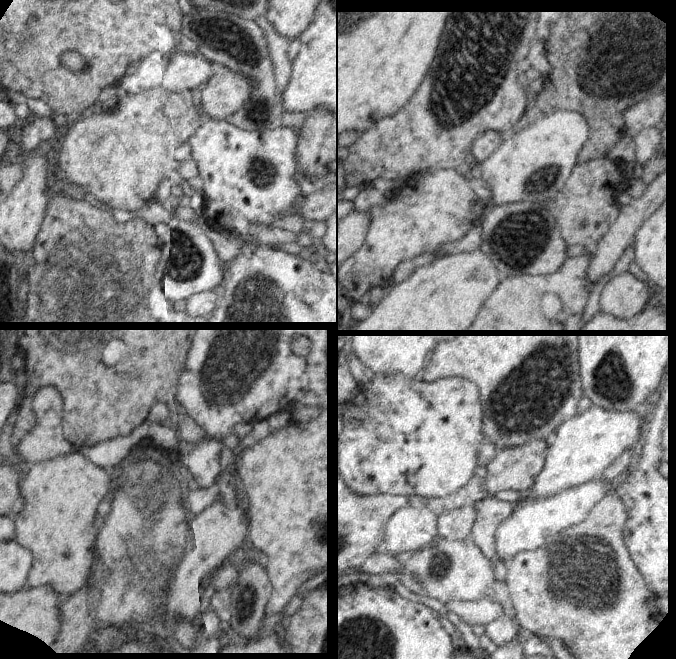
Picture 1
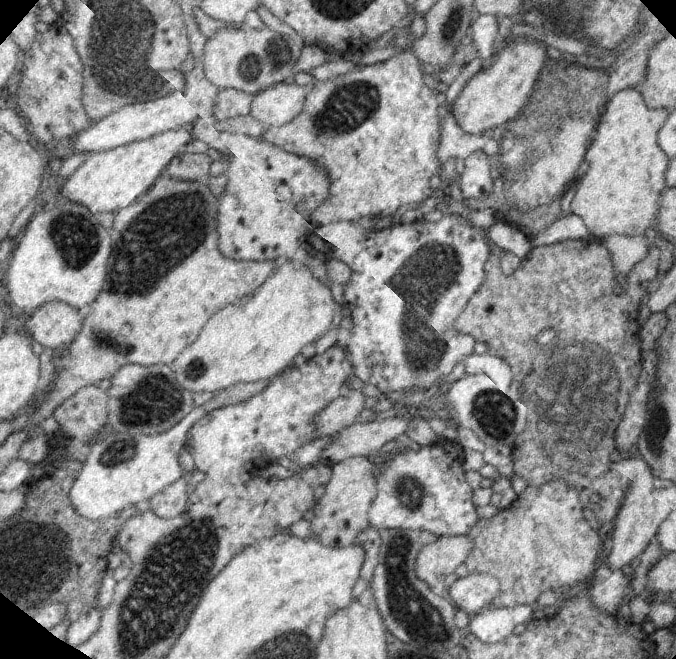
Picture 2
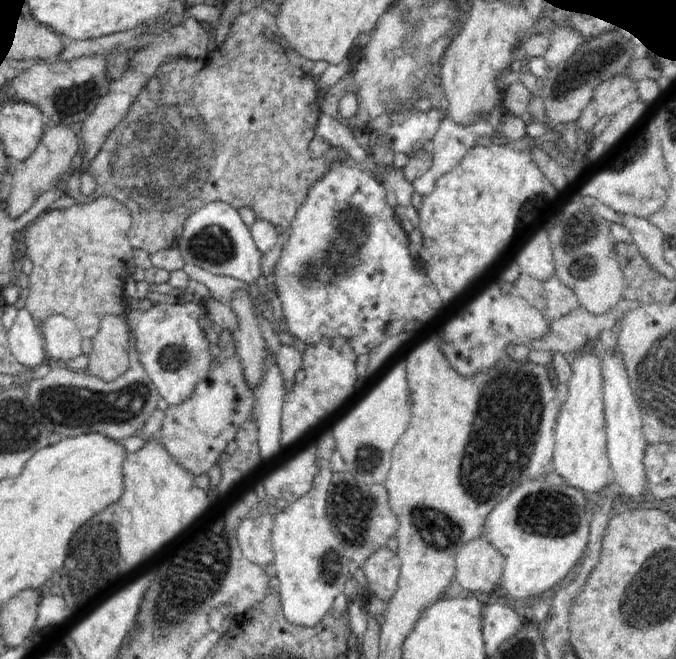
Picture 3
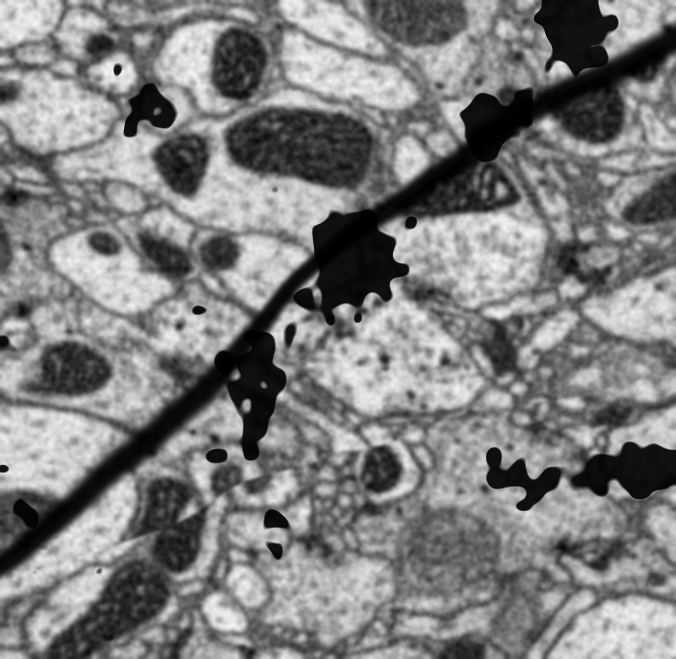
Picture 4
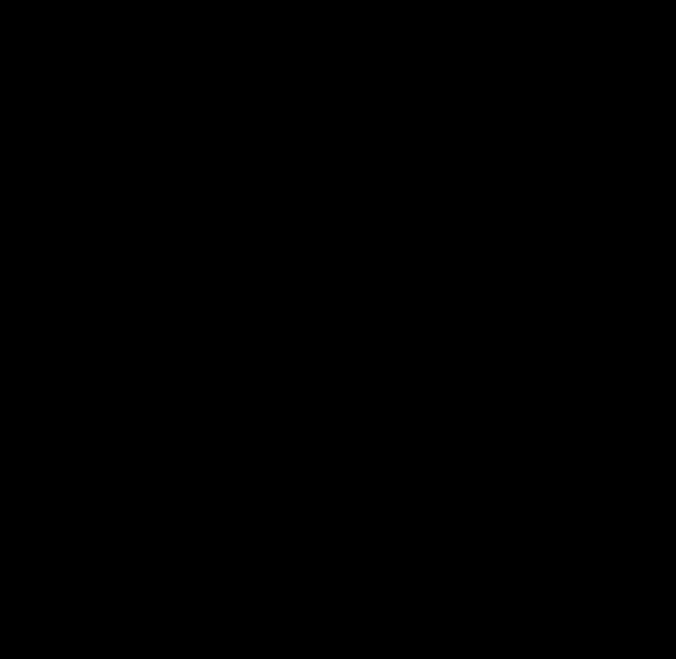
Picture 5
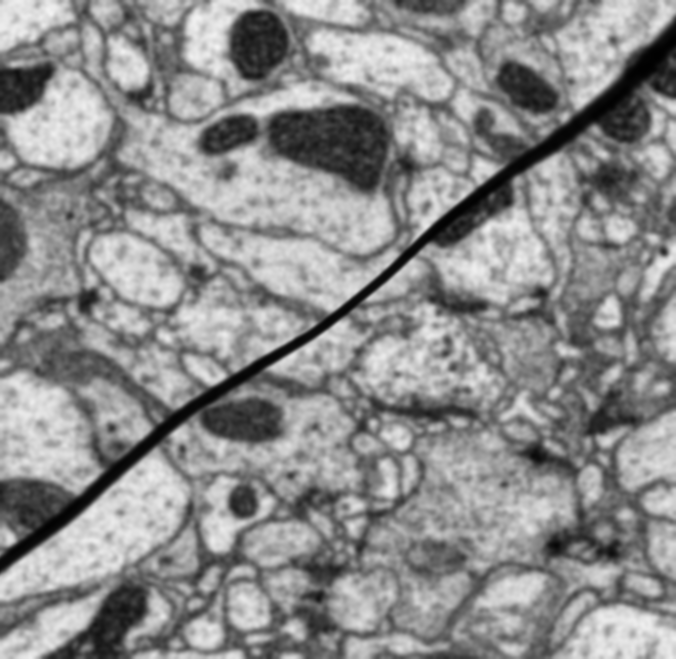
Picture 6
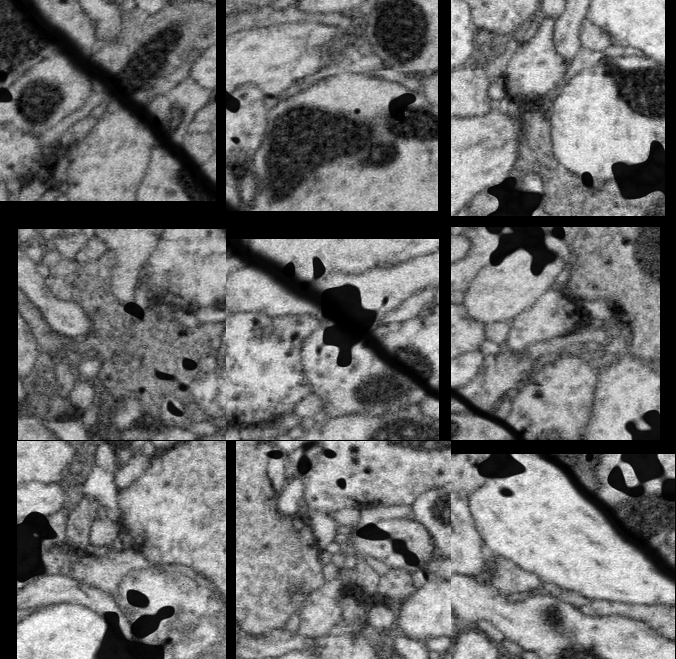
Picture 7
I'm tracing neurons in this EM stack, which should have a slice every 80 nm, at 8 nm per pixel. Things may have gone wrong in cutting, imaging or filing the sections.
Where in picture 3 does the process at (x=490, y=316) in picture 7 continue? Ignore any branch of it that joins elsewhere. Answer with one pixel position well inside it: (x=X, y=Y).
(x=311, y=567)

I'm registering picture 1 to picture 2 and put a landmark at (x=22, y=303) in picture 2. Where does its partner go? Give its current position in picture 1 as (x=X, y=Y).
(x=654, y=319)

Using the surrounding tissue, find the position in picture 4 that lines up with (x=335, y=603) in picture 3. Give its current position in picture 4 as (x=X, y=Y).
(x=69, y=226)

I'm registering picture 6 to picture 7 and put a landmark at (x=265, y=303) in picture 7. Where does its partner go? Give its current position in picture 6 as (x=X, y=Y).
(x=407, y=295)

